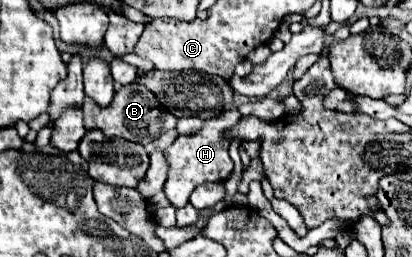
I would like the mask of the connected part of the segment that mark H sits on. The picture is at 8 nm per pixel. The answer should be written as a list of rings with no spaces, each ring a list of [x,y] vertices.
[[[237,108],[227,110],[219,118],[209,118],[201,132],[189,134],[189,136],[181,134],[165,150],[165,156],[167,156],[169,164],[171,164],[171,168],[169,168],[169,176],[167,176],[163,192],[165,192],[165,196],[169,198],[169,202],[175,208],[185,206],[189,196],[191,196],[191,192],[193,192],[193,188],[197,188],[199,184],[223,182],[223,180],[229,178],[229,174],[233,172],[233,160],[229,156],[229,142],[223,140],[223,132],[225,132],[225,128],[231,128],[239,118],[241,118],[241,112]]]

